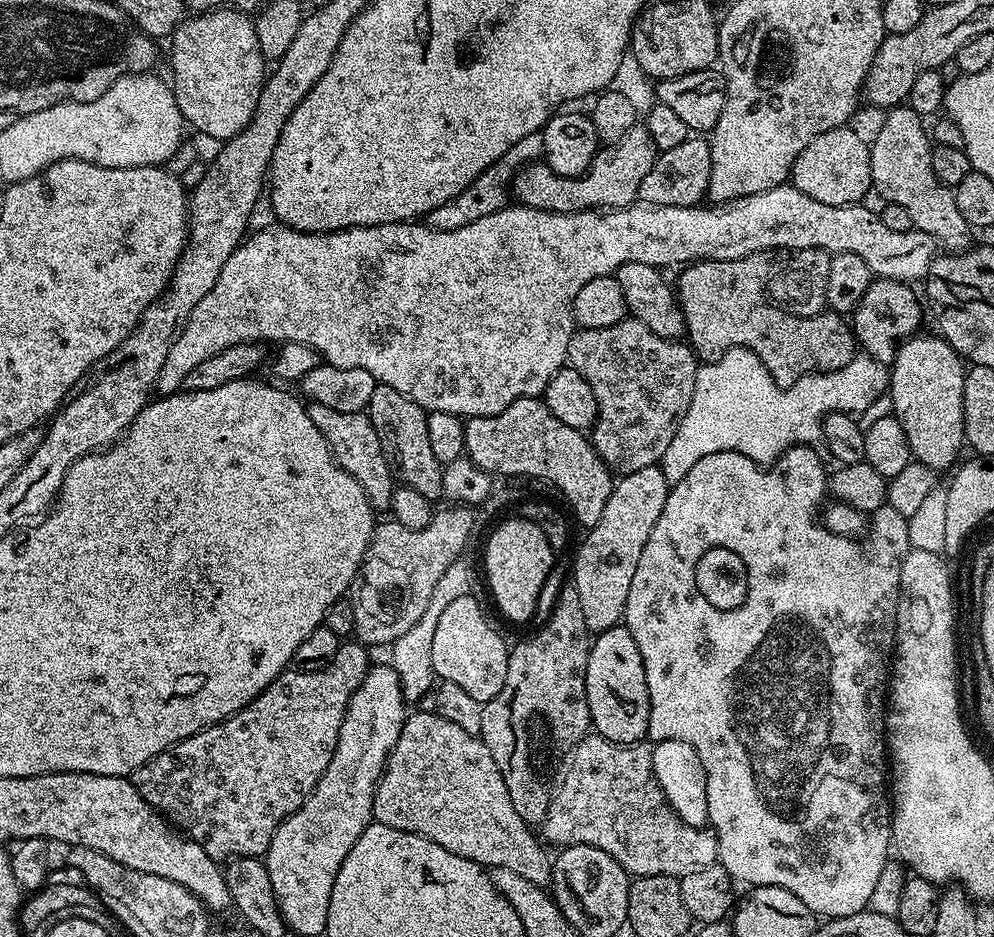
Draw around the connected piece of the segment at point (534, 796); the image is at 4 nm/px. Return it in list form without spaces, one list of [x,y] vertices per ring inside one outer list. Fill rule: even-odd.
[[[565,584],[552,604],[548,621],[533,636],[511,645],[506,682],[502,682],[502,690],[498,690],[498,694],[482,710],[479,737],[484,741],[486,750],[490,750],[498,770],[502,770],[502,782],[506,782],[506,791],[510,794],[510,802],[514,802],[514,810],[518,810],[518,818],[522,818],[530,826],[543,825],[548,813],[553,790],[550,783],[553,779],[552,767],[556,763],[557,767],[581,738],[589,735],[592,728],[590,706],[586,702],[586,662],[590,658],[594,636],[586,626],[575,584]]]

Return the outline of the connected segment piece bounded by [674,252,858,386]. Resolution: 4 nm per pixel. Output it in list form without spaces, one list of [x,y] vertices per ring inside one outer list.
[[[763,252],[737,260],[698,260],[683,269],[680,281],[675,281],[680,309],[684,315],[687,343],[701,361],[711,362],[732,348],[748,348],[764,363],[764,369],[781,386],[792,384],[810,372],[833,372],[858,355],[856,333],[839,312],[825,310],[813,316],[795,316],[770,299],[768,276],[769,257]]]

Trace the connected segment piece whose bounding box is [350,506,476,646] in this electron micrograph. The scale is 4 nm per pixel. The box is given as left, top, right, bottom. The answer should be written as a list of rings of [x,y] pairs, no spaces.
[[[468,506],[446,507],[450,508],[444,508],[441,512],[439,509],[430,523],[421,528],[402,526],[402,522],[398,522],[395,518],[388,518],[385,524],[384,521],[377,523],[364,555],[364,561],[360,563],[360,568],[352,579],[350,589],[350,599],[354,610],[352,631],[359,643],[365,646],[393,645],[425,613],[426,606],[429,605],[430,594],[433,593],[434,586],[437,585],[442,574],[446,574],[447,568],[465,555],[464,547],[467,546],[468,539],[472,536],[472,527],[476,524],[475,518],[472,517],[473,509]]]

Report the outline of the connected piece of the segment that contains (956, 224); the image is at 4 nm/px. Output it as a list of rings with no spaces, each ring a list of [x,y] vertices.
[[[907,106],[889,108],[883,116],[884,121],[876,137],[870,140],[870,174],[875,195],[880,195],[881,201],[903,206],[910,213],[910,222],[915,231],[930,234],[941,245],[948,244],[947,249],[951,253],[967,252],[973,243],[974,232],[969,228],[966,218],[958,214],[955,191],[934,178],[934,144],[925,117]]]

